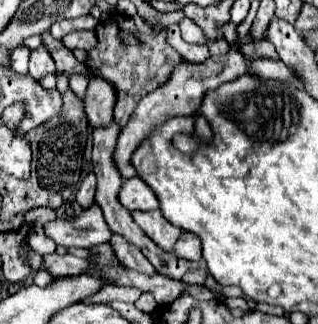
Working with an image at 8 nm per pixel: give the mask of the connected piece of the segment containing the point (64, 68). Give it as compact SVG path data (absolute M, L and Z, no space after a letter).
M49 31L43 33L43 43L45 43L45 47L49 49L53 61L57 63L57 71L59 71L59 73L63 73L63 75L67 75L67 77L77 75L77 73L87 75L87 77L93 77L93 73L89 73L89 69L85 69L85 63L77 61L75 55L71 53L71 49L67 49L61 41L53 39Z

